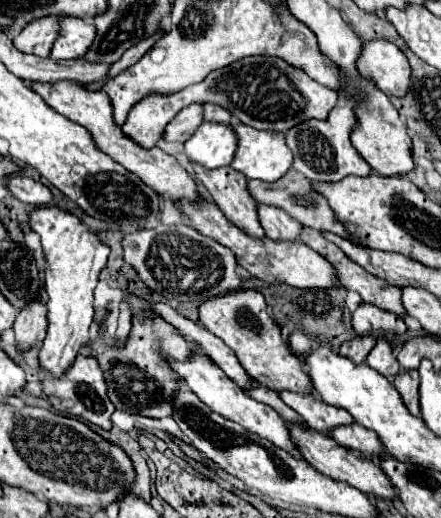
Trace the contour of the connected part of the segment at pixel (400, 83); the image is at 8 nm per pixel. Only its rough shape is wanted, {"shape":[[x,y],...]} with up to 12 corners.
{"shape":[[365,41],[357,71],[383,93],[409,89],[409,61],[391,41]]}

